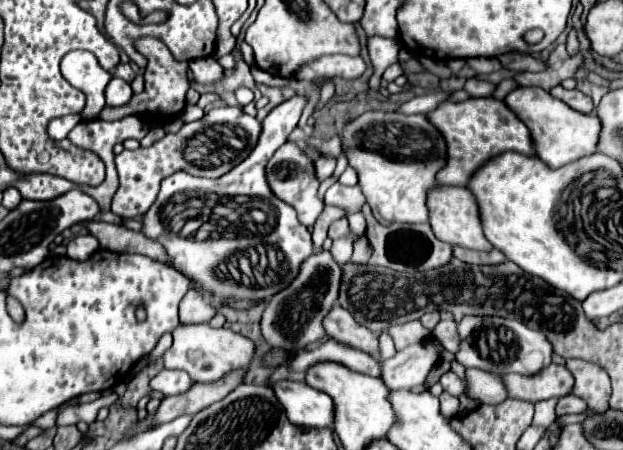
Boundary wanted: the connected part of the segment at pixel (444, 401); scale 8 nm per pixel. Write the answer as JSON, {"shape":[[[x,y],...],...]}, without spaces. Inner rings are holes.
{"shape":[[[446,391],[440,395],[440,409],[442,409],[445,417],[454,417],[457,415],[459,406],[460,401],[457,397],[446,393]]]}

